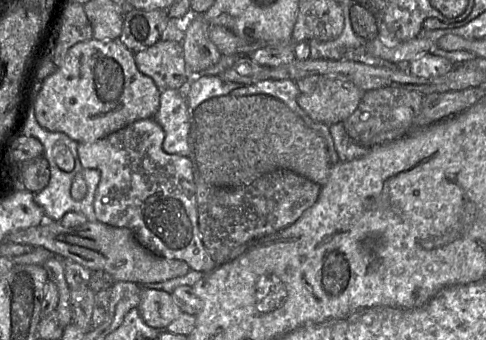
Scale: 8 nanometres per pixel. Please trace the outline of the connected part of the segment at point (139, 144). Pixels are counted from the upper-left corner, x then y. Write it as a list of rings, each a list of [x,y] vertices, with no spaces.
[[[151,118],[135,121],[95,142],[78,143],[82,166],[101,173],[94,200],[96,219],[128,228],[151,252],[184,261],[191,270],[205,273],[215,262],[205,250],[198,231],[194,161],[164,152],[164,137],[162,127]]]

